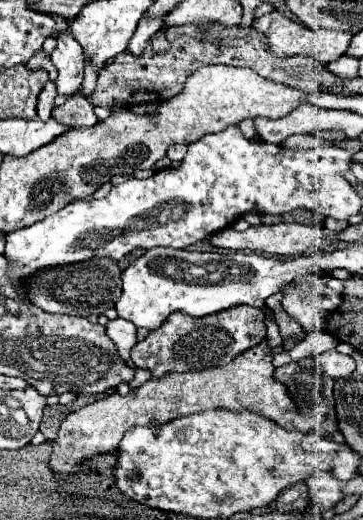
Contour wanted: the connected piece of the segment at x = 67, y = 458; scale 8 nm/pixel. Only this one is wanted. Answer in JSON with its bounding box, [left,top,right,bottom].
[50,342,322,480]

